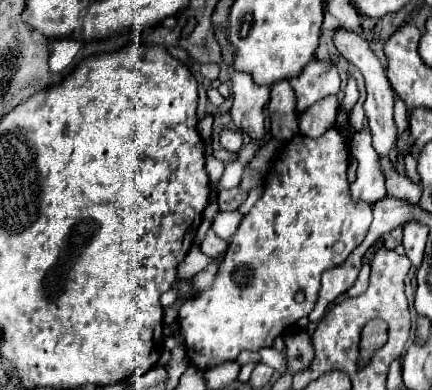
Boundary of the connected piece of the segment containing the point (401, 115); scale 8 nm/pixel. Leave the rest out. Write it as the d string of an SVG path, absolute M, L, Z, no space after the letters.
M399 98L395 100L395 124L397 124L397 134L401 136L407 130L407 108Z

